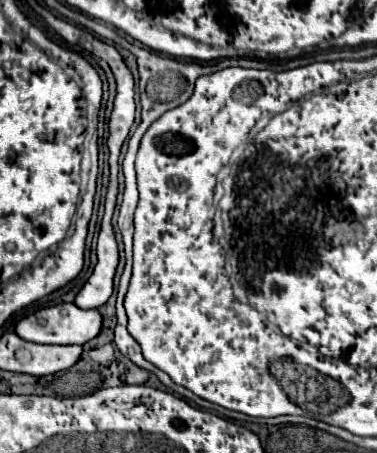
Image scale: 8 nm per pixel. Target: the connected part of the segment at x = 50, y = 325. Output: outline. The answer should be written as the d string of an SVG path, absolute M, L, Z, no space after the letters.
M56 304L38 310L16 324L16 334L22 340L36 344L86 344L102 330L102 314L98 310L82 310L76 304Z

